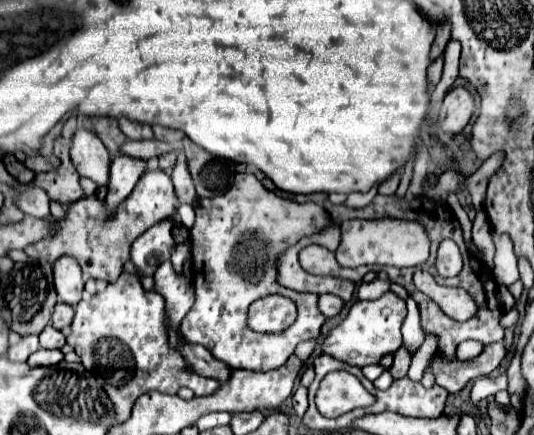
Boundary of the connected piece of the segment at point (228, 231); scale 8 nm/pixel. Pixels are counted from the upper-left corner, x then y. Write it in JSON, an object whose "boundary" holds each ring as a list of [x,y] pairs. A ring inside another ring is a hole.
{"boundary":[[[239,173],[235,185],[221,197],[199,199],[195,205],[195,225],[191,229],[195,303],[179,325],[185,343],[203,345],[233,369],[269,371],[285,365],[297,343],[317,339],[325,321],[317,309],[317,295],[297,293],[275,281],[273,261],[287,245],[313,235],[325,227],[329,215],[317,203],[293,203],[267,191],[251,173]],[[279,293],[297,305],[297,321],[278,334],[253,333],[247,326],[249,303],[257,297]]]}

